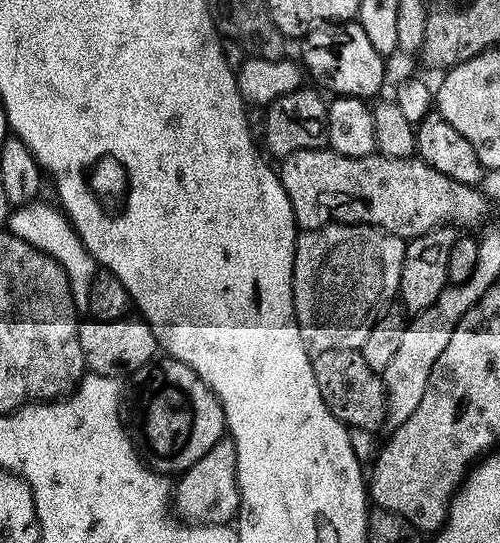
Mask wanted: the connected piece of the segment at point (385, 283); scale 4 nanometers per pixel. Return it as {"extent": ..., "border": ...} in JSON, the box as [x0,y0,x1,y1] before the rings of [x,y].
{"extent":[294,223,407,352],"border":[[[328,223],[314,231],[303,230],[294,244],[294,312],[300,325],[300,337],[304,337],[311,352],[360,349],[372,333],[372,325],[391,310],[398,299],[400,273],[404,269],[404,253],[407,240],[370,227],[367,223]]]}

